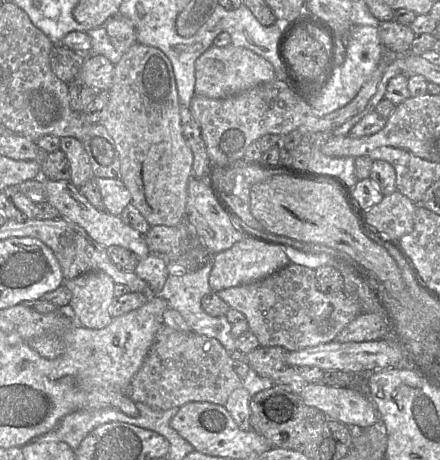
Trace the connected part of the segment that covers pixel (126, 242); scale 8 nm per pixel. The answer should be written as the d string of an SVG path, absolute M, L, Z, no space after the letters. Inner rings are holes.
M41 176L39 178L44 184L46 201L59 211L61 217L85 229L87 234L101 246L104 248L112 245L124 247L134 252L139 257L139 261L150 254L142 234L125 224L119 216L112 215L106 210L96 209L70 180L53 181Z

